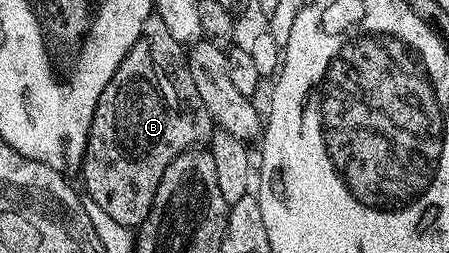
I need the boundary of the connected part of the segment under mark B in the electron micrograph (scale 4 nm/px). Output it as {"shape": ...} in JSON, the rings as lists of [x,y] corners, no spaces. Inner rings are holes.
{"shape":[[[159,17],[147,18],[141,36],[133,48],[129,48],[125,60],[121,60],[117,72],[113,72],[113,80],[105,84],[101,100],[97,100],[81,167],[86,197],[95,202],[97,208],[113,216],[117,224],[132,228],[142,226],[151,211],[165,168],[169,168],[184,150],[206,143],[213,133],[211,117],[200,98],[197,84],[193,84],[193,76],[187,67],[185,46],[173,38]]]}

